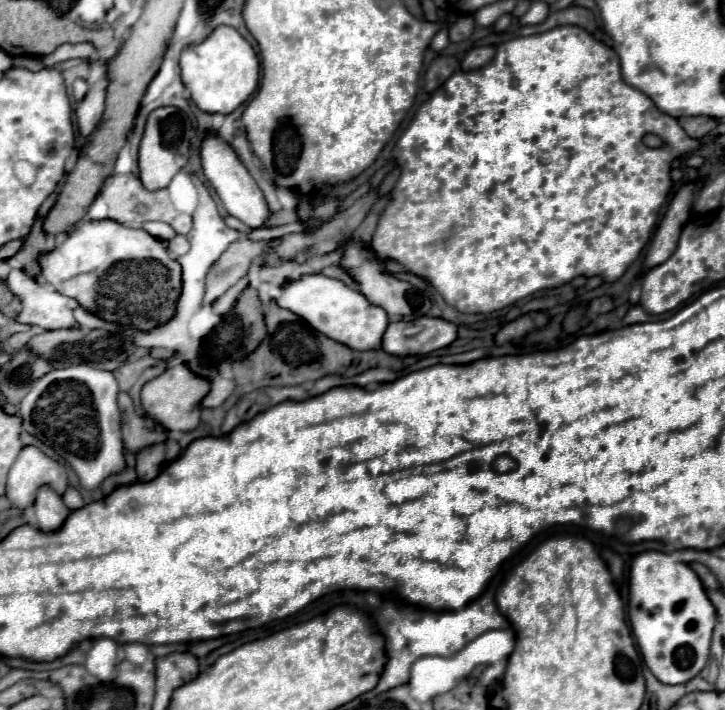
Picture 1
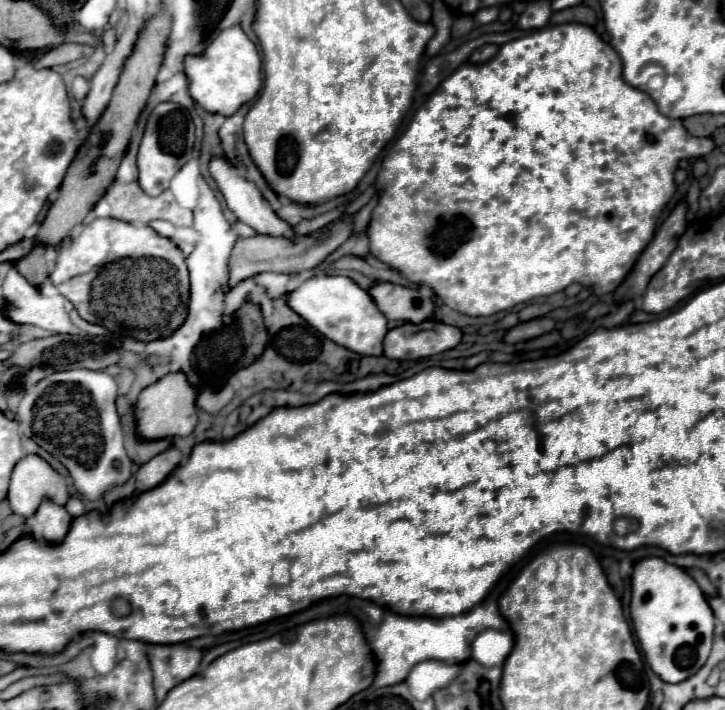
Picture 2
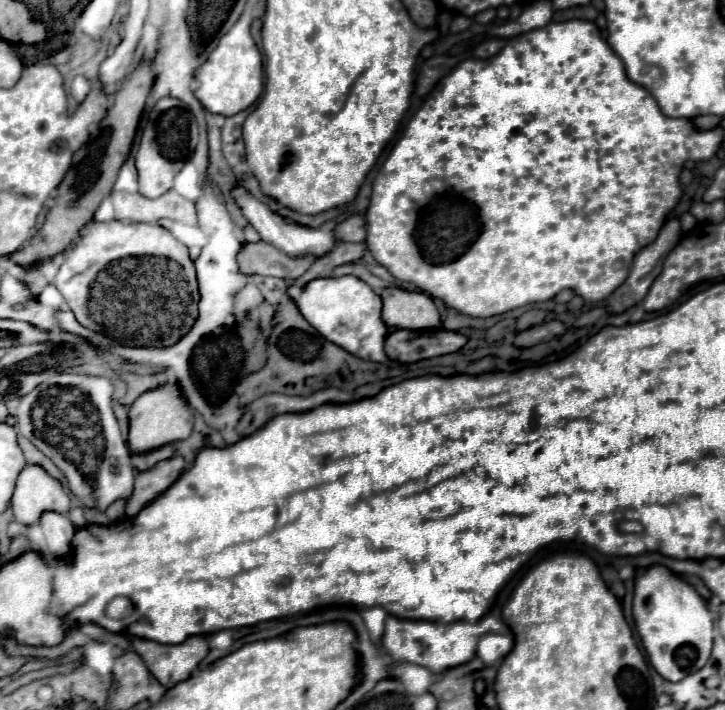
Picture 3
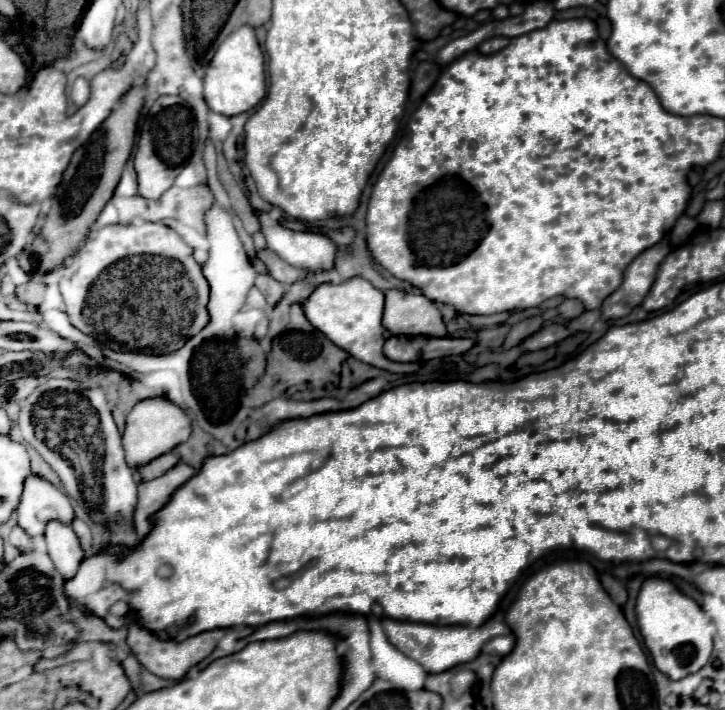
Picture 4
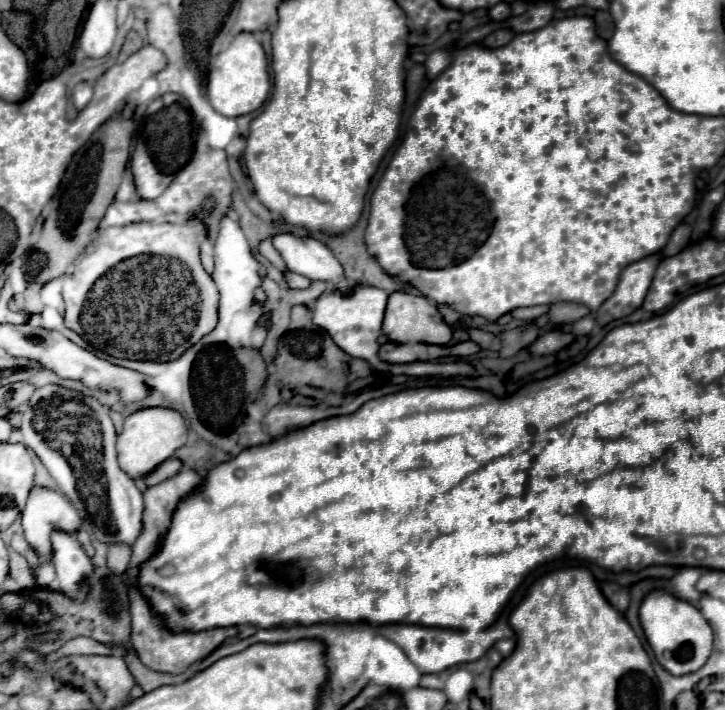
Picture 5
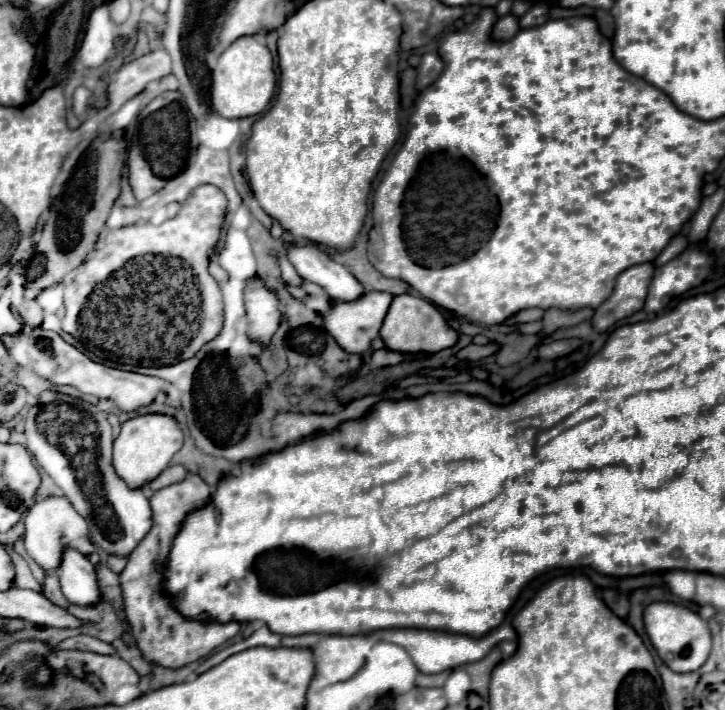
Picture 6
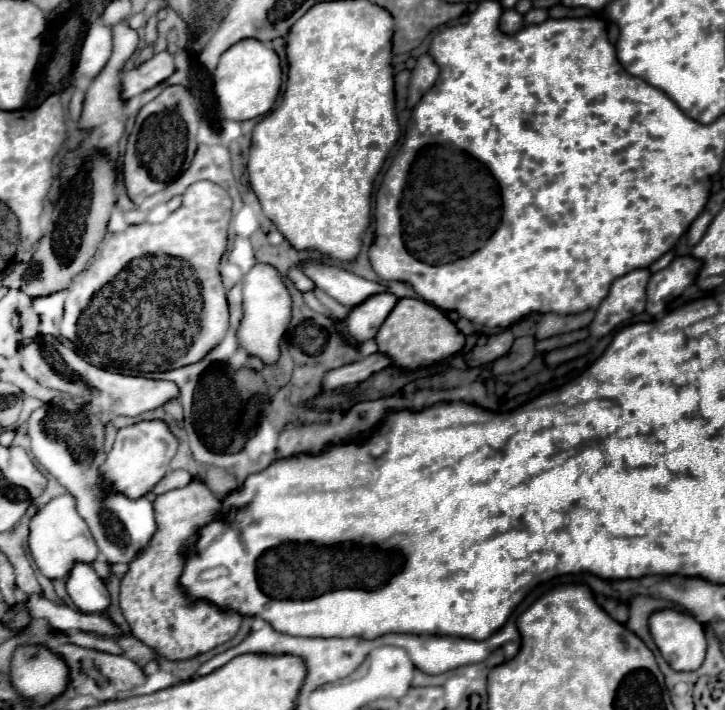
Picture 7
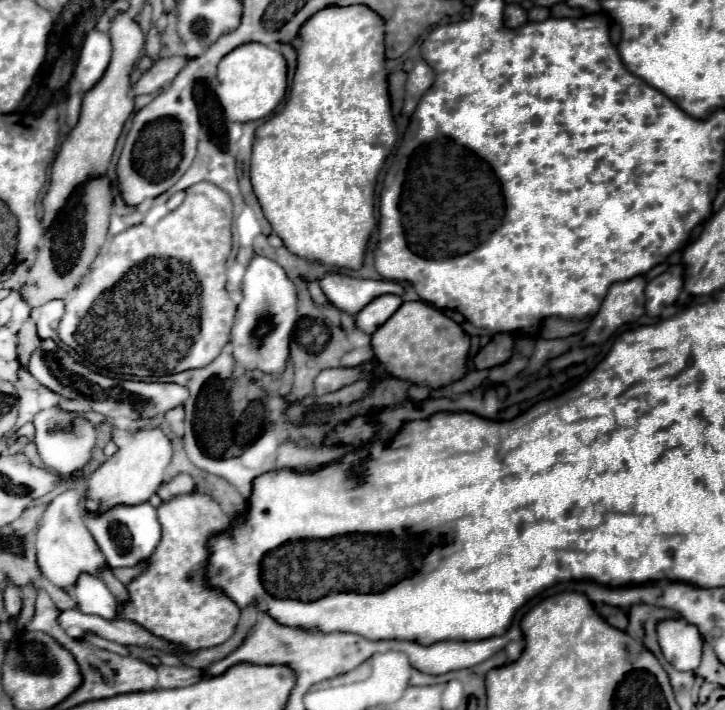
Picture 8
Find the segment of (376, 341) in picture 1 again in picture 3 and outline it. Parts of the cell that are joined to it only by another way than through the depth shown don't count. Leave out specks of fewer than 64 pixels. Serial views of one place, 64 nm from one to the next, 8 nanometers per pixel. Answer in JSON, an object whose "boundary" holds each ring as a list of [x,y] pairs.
{"boundary":[[[342,276],[342,278],[320,278],[312,280],[296,298],[296,306],[304,318],[330,342],[348,350],[350,354],[368,360],[380,362],[388,368],[400,368],[398,362],[388,360],[384,354],[384,340],[388,334],[386,324],[380,318],[382,300],[366,282],[356,276]]]}

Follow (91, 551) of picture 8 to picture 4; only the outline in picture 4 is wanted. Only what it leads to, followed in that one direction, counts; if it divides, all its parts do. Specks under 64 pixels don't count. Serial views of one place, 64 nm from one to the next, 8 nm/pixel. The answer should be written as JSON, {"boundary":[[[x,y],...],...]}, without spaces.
{"boundary":[[[30,476],[24,484],[22,502],[16,514],[20,528],[24,528],[30,536],[42,536],[50,520],[64,524],[74,520],[74,510],[68,494],[38,476]]]}

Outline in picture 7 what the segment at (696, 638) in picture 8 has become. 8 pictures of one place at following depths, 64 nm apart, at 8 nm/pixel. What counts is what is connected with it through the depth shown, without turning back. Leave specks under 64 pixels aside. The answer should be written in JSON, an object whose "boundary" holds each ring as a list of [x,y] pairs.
{"boundary":[[[676,610],[654,612],[650,632],[664,660],[680,672],[698,670],[706,656],[706,632],[694,618]]]}

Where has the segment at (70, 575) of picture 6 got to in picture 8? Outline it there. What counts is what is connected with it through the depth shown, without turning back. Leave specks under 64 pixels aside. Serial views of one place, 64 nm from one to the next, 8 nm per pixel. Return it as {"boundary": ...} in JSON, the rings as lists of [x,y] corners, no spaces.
{"boundary":[[[84,574],[84,578],[80,578],[80,582],[76,584],[76,590],[72,590],[72,598],[78,602],[78,608],[84,614],[96,614],[106,620],[118,618],[116,598],[100,578]]]}

